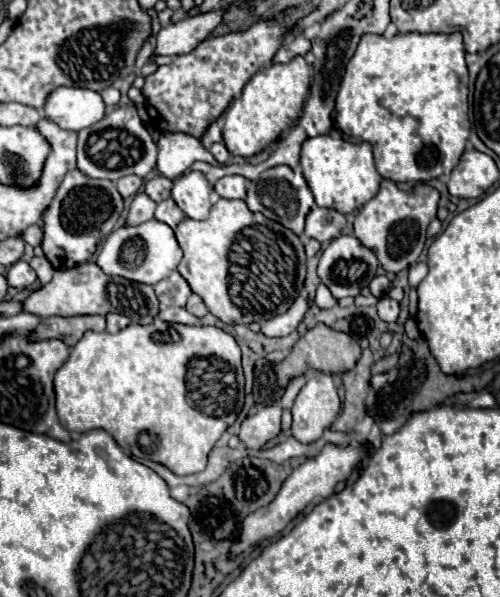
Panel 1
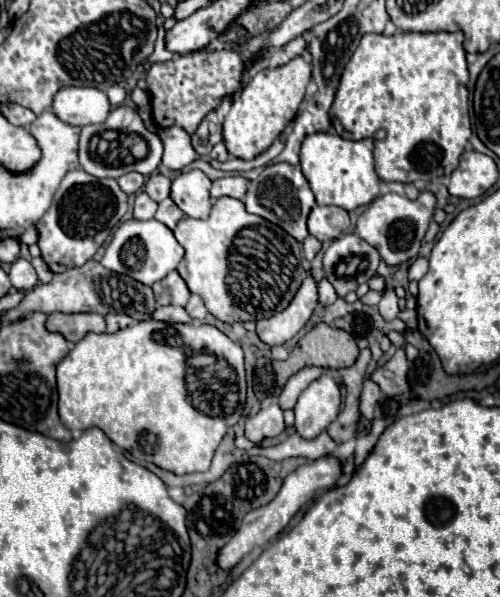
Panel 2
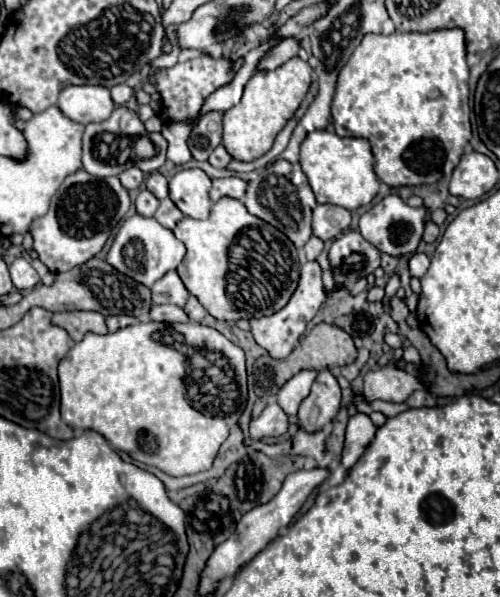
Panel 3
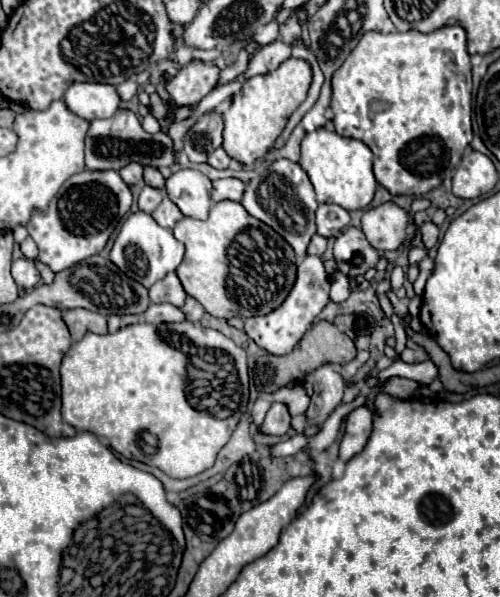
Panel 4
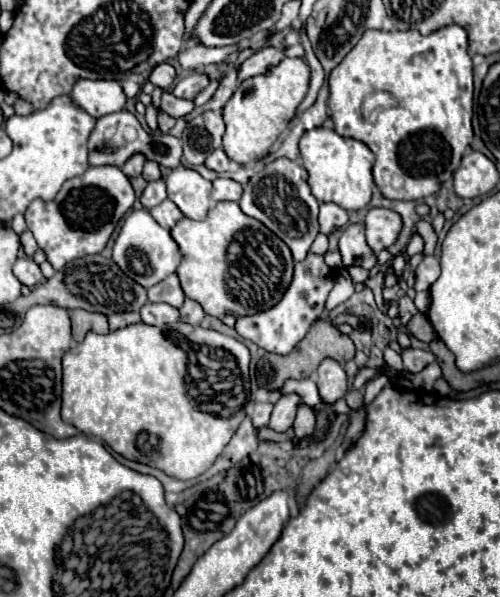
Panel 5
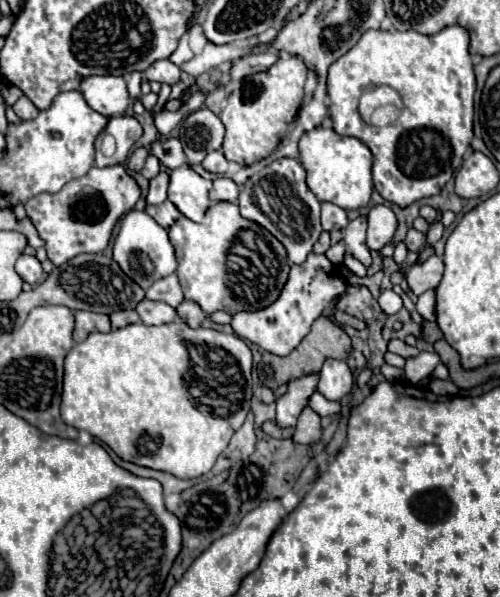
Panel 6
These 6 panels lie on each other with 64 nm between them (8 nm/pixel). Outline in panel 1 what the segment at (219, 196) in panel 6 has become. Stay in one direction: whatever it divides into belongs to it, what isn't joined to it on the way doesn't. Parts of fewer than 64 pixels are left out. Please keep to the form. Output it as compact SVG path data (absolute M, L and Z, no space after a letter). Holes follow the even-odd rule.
M224 176L214 184L214 192L222 198L246 198L246 178L244 176Z

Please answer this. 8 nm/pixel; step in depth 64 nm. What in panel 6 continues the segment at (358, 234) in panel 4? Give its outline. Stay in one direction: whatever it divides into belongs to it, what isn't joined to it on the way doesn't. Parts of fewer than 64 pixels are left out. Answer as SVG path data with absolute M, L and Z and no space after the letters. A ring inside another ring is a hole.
M358 216L356 220L348 222L344 228L344 242L346 252L358 258L364 266L370 266L370 250L366 246L366 216Z

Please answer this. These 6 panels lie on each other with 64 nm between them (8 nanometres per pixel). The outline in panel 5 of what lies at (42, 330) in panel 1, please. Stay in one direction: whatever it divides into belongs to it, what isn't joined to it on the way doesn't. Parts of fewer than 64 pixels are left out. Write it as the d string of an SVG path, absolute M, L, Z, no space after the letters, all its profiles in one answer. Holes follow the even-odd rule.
M72 310L72 338L76 342L82 342L88 332L96 334L108 334L108 318L104 314L94 314L86 310Z

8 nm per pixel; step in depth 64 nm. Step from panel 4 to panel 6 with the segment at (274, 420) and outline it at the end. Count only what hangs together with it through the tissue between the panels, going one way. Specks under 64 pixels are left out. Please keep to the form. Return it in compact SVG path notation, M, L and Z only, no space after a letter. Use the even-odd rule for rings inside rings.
M306 374L302 378L290 380L288 390L284 396L276 400L276 424L286 428L286 426L296 426L296 420L300 412L308 406L310 396L318 390L318 374Z

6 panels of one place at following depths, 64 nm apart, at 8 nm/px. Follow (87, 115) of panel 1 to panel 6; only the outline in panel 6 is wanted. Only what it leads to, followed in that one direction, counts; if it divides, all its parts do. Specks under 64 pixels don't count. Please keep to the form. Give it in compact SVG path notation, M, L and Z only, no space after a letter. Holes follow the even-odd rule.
M88 76L80 84L86 102L100 114L122 116L130 106L130 94L122 76Z

